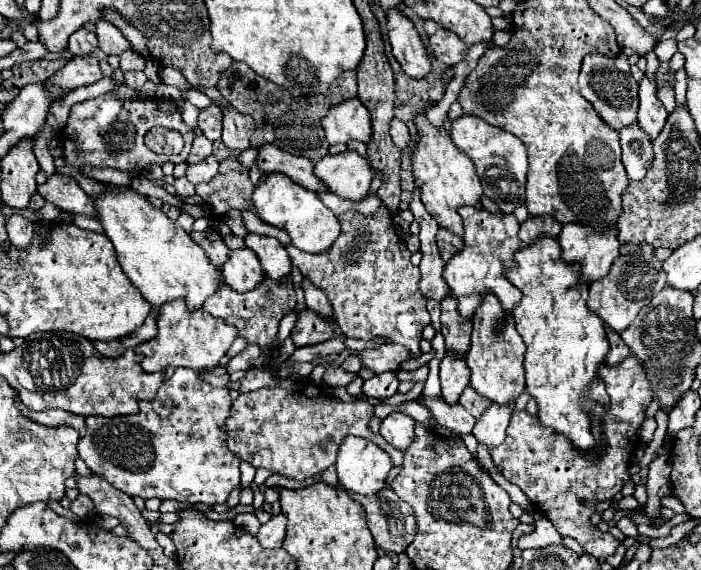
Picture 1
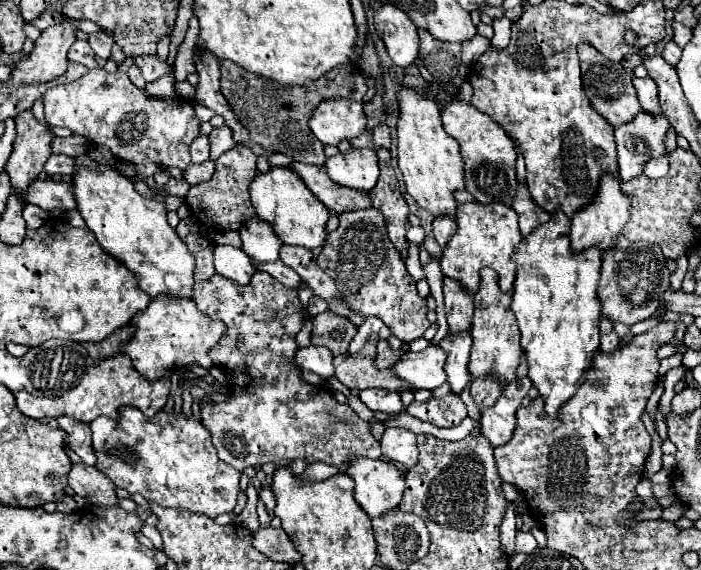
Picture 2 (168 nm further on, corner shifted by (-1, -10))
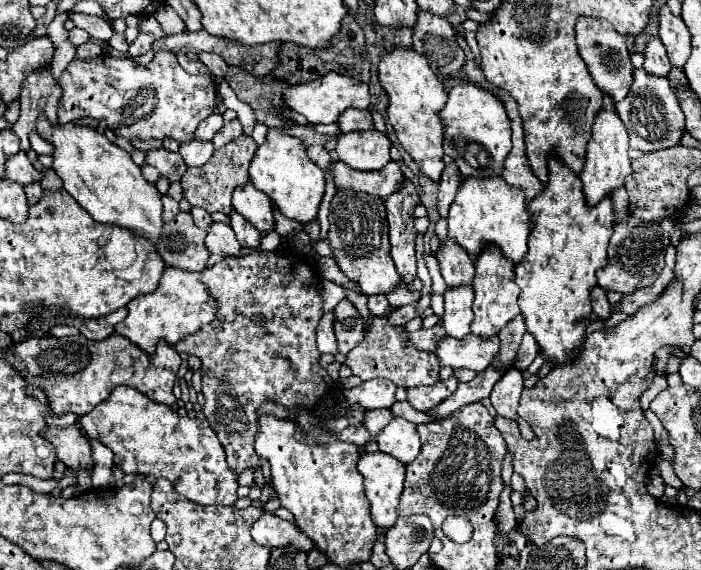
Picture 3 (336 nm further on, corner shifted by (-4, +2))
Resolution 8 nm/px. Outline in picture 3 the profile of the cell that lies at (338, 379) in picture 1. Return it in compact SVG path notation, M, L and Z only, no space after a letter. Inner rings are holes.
M328 312L322 316L320 324L318 324L318 330L316 330L316 344L318 344L318 352L320 354L336 354L338 348L336 348L336 336L334 336L334 330L332 330L332 322L334 322L334 314Z

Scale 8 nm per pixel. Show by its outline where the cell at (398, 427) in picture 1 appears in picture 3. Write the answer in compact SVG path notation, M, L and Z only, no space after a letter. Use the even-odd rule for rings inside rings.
M394 418L376 438L382 452L398 458L402 464L410 464L420 454L420 438L416 432L416 424Z

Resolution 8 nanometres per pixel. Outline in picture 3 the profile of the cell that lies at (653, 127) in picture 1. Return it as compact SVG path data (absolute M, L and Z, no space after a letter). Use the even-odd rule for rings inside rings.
M658 38L648 40L644 56L646 56L644 70L646 70L650 76L668 76L670 60L668 60L666 50L664 50L664 46L660 44L660 40L658 40Z

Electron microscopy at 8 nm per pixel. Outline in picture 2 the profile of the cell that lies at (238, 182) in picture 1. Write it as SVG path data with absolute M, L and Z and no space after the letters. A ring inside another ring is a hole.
M237 144L215 162L215 174L211 180L191 186L189 194L185 196L185 204L201 224L217 226L221 230L239 230L241 222L249 220L255 214L249 200L249 184L255 178L255 172L255 154L247 146Z

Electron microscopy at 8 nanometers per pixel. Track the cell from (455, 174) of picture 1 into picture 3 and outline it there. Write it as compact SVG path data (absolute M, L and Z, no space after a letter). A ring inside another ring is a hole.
M394 50L384 54L378 64L380 84L390 96L388 120L398 136L402 148L412 156L420 166L426 178L438 182L446 164L444 164L444 122L440 110L446 102L446 90L436 74L430 70L428 62L414 50Z

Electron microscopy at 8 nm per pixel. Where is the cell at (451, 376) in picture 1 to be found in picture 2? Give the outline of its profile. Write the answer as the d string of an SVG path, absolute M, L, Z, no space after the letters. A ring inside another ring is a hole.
M469 330L459 334L447 334L439 344L447 352L447 366L445 366L447 382L451 384L453 394L461 394L461 390L469 380L469 374L467 374L469 350L471 350Z

